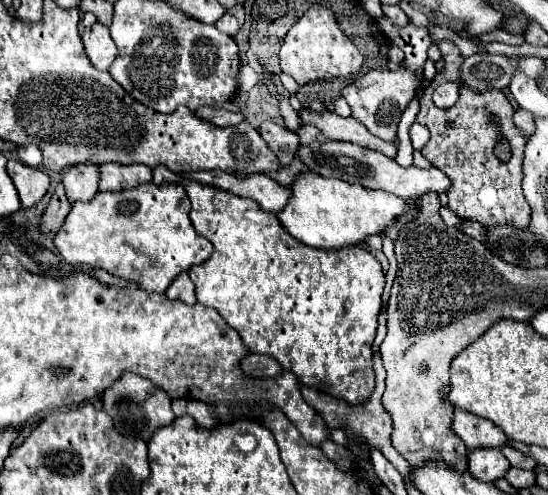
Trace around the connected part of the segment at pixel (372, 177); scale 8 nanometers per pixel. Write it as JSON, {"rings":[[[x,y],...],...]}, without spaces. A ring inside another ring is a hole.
{"rings":[[[314,141],[312,145],[300,145],[298,147],[298,155],[302,157],[302,161],[308,165],[308,169],[312,173],[324,175],[324,177],[336,177],[336,179],[344,179],[350,183],[358,183],[366,189],[382,189],[388,191],[400,199],[412,201],[412,199],[420,199],[426,193],[434,191],[434,193],[448,193],[450,191],[450,179],[438,171],[436,167],[430,169],[418,169],[418,167],[400,167],[394,159],[366,149],[366,147],[358,147],[354,143],[342,143],[342,141]]]}

